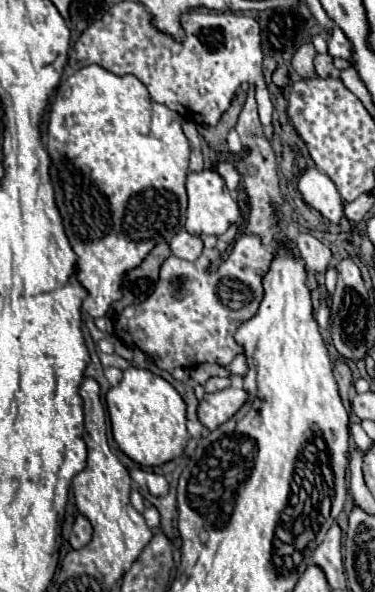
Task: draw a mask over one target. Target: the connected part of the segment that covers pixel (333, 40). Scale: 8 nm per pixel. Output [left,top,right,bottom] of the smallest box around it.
[327,27,351,61]

